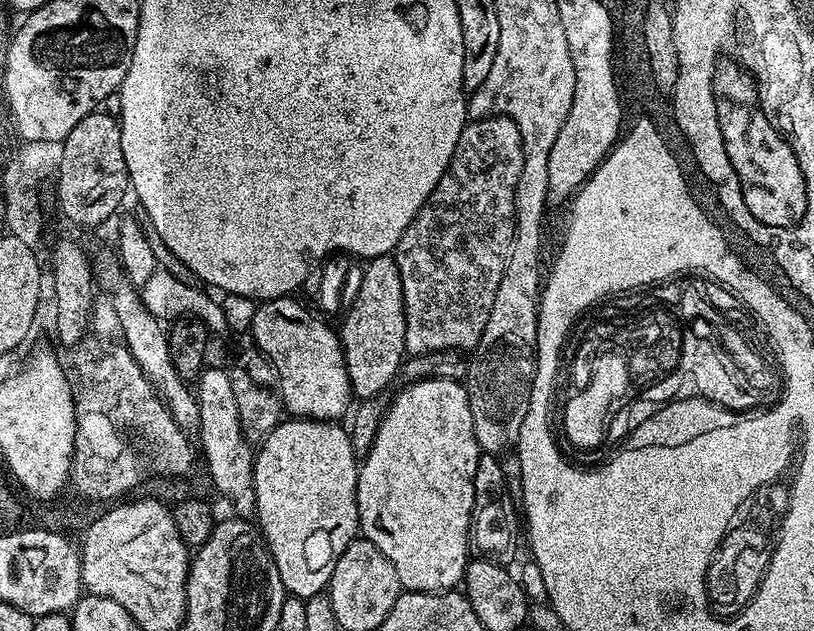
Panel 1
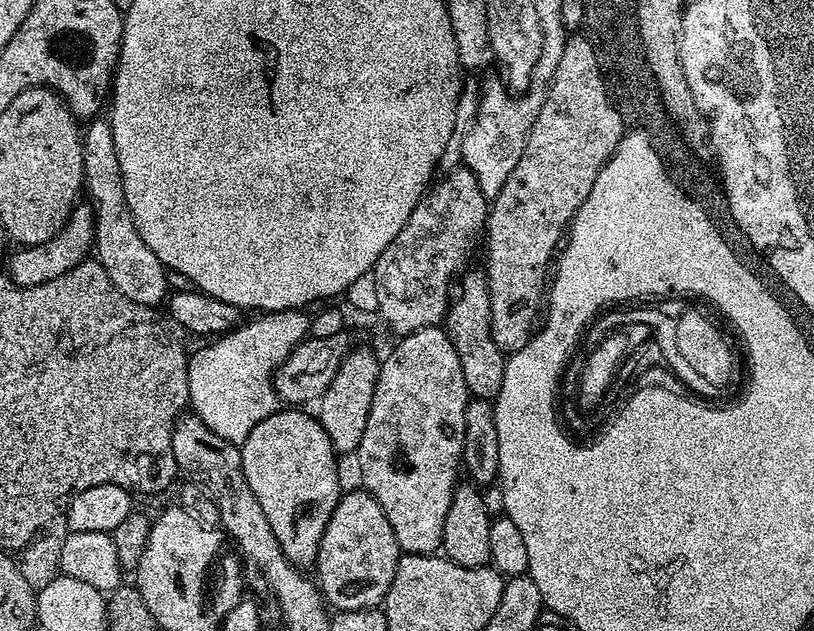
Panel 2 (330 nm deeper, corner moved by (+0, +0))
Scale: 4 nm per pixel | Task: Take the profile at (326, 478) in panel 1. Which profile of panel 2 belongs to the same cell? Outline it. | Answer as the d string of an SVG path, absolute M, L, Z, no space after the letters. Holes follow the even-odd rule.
M284 406L270 414L270 418L258 422L258 426L250 430L239 449L246 482L250 490L254 490L254 498L258 498L258 506L262 506L266 522L270 522L270 530L274 530L274 538L278 538L282 554L286 554L288 561L297 568L311 569L316 562L326 522L330 522L330 514L334 514L334 506L338 506L342 495L340 468L336 465L338 453L334 450L330 438L326 438L326 430L322 430L319 419L313 413L311 416L308 410Z

